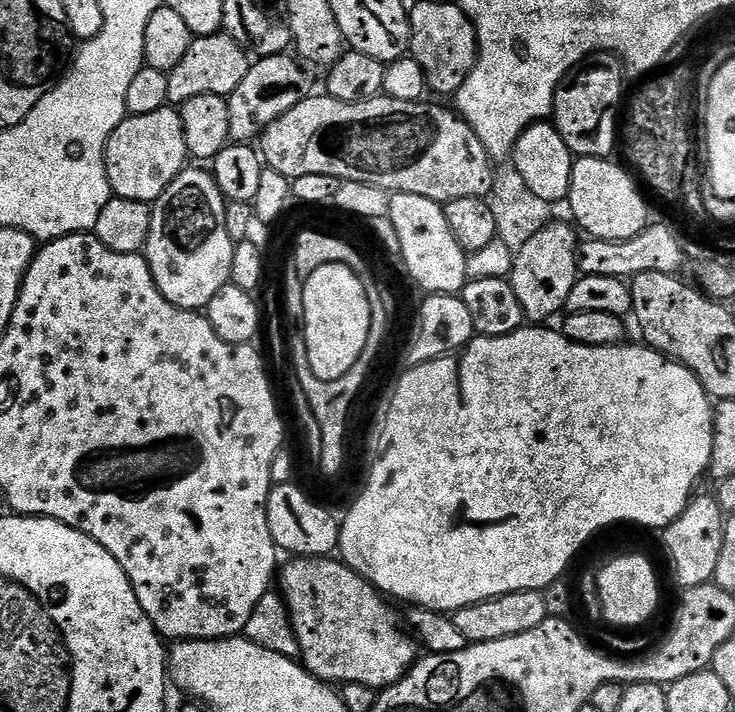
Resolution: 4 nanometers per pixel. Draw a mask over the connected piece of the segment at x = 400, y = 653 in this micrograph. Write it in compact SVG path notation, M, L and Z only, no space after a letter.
M292 558L289 561L279 573L278 588L291 616L299 659L307 672L333 686L357 684L383 690L398 683L412 669L418 659L417 641L396 625L396 616L388 609L389 601L370 581L336 558Z

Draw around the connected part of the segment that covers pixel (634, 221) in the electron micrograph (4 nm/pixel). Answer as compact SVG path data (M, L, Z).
M581 156L572 165L572 185L566 204L572 207L571 219L581 229L584 227L593 240L629 240L650 224L648 204L632 181L633 173L627 167L619 168L614 161Z

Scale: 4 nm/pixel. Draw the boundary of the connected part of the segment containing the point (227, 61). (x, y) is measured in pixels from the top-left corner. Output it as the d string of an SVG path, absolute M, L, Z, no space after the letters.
M227 34L215 36L197 36L193 39L190 50L186 50L186 58L178 62L168 73L168 98L173 105L184 104L190 98L198 98L198 94L214 94L222 97L231 96L238 86L242 86L242 78L246 78L250 67L250 56L245 48Z

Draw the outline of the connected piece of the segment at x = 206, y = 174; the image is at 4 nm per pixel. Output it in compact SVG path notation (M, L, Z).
M185 167L152 204L150 234L143 250L160 293L174 306L193 310L207 309L229 287L236 249L226 234L224 196L211 171L200 168Z

